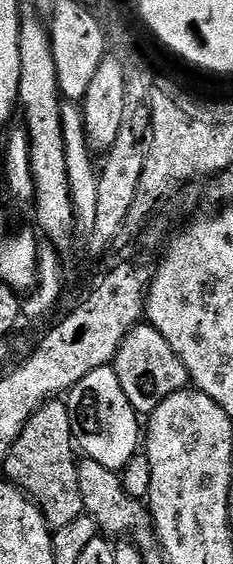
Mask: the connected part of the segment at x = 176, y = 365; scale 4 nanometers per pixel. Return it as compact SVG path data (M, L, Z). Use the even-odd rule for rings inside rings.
M140 321L121 341L113 366L117 381L121 381L121 389L125 389L125 397L129 397L129 405L143 417L150 416L165 397L173 397L173 393L184 390L189 383L181 357L173 353L169 341L165 341L165 337L146 321Z

